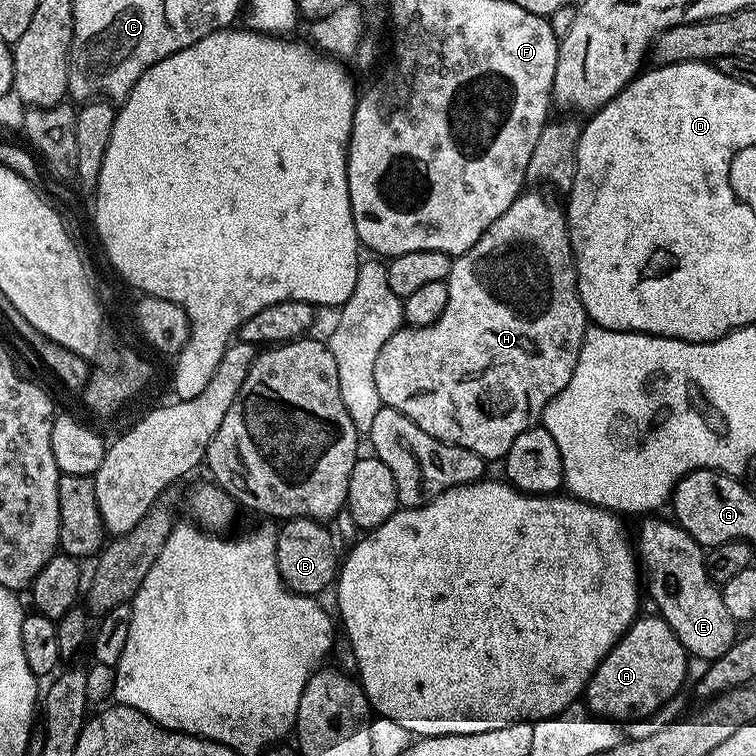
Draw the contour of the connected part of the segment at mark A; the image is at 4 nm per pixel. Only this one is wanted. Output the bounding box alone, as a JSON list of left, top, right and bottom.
[584,614,689,722]

